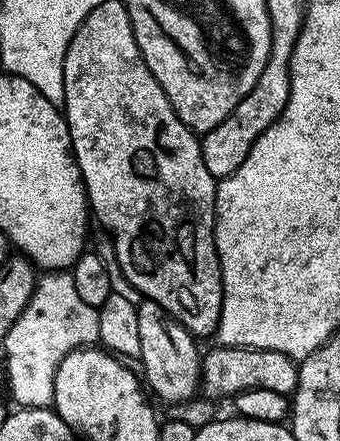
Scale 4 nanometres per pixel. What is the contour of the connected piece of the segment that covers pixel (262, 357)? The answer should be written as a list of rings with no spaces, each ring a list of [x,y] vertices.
[[[213,346],[213,351],[205,350],[200,360],[200,391],[212,399],[228,399],[250,389],[271,389],[289,397],[296,394],[298,373],[297,360],[286,353],[274,349],[254,349],[253,347]]]

